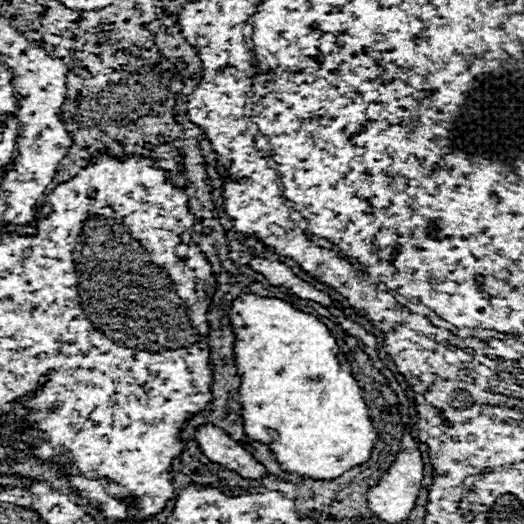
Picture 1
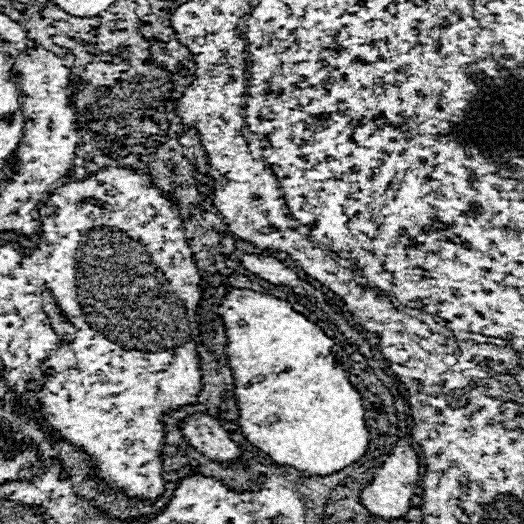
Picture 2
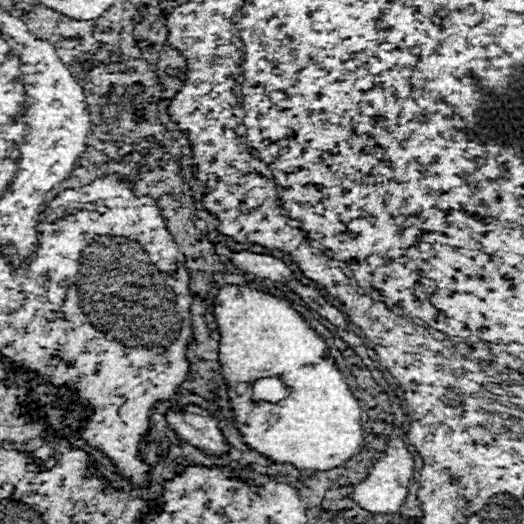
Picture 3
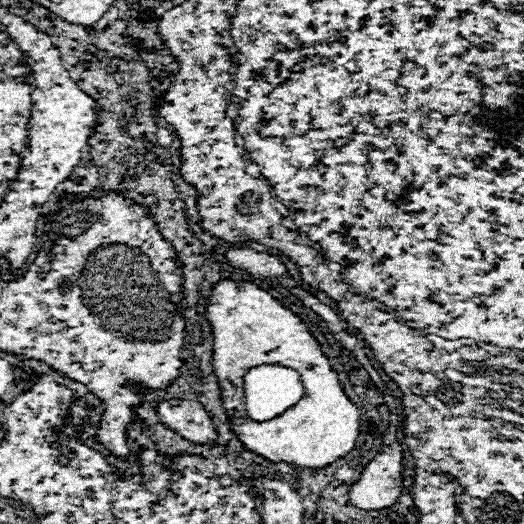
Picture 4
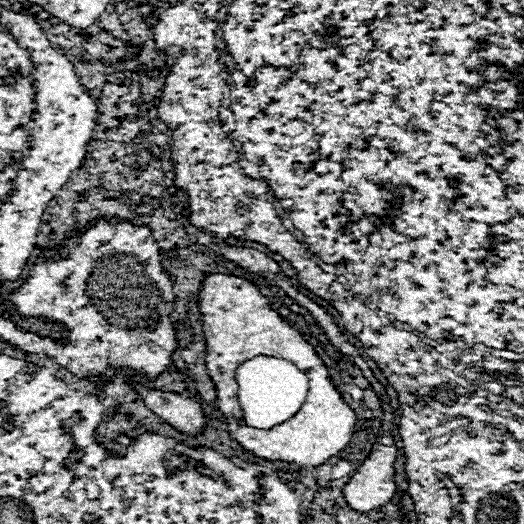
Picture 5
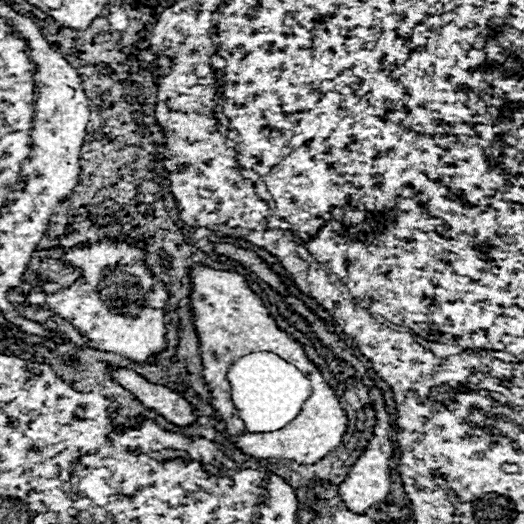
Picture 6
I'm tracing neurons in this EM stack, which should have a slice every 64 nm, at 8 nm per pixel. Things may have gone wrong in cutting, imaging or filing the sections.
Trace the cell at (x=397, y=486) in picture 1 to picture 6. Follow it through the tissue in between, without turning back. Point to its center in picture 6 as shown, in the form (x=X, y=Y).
(x=368, y=484)

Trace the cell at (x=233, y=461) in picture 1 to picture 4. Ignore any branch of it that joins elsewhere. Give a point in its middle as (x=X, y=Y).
(x=188, y=418)

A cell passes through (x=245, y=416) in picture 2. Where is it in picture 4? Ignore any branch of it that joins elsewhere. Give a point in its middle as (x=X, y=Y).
(x=249, y=327)

